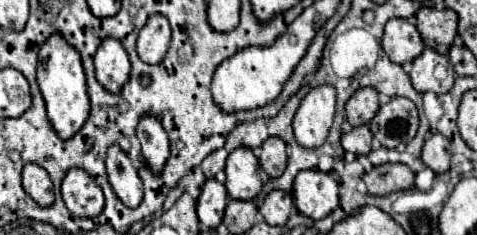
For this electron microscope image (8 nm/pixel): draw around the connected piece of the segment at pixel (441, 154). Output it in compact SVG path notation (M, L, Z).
M439 132L429 134L427 140L425 140L425 144L423 144L421 160L435 174L447 172L449 170L449 162L451 162L451 142L449 142L449 138L443 136L443 134L439 134Z

